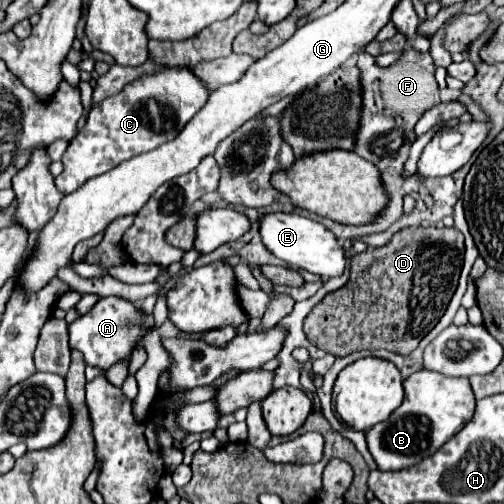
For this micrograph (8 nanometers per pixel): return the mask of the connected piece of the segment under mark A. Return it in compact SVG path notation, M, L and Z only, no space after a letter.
M108 296L108 298L100 298L90 312L86 312L68 326L70 346L84 354L88 366L98 366L102 370L108 370L120 358L130 356L132 344L134 340L142 338L144 328L146 328L144 316L140 316L138 308L132 302L116 296Z

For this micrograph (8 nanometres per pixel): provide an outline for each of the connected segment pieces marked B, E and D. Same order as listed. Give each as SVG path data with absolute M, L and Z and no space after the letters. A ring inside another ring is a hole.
M420 370L404 380L404 402L388 420L366 432L368 450L378 468L400 470L432 456L472 418L476 400L466 378L446 378L432 370Z
M272 212L272 214L262 214L258 226L260 226L262 244L266 246L266 250L272 252L276 258L284 260L286 264L304 268L312 274L318 274L320 278L332 278L332 276L342 274L344 264L346 264L344 250L338 244L336 236L328 228L324 228L320 222L300 216L300 214Z
M402 228L392 236L392 240L380 248L366 250L362 254L356 254L352 258L352 276L346 286L342 286L336 292L330 292L322 302L318 302L312 312L304 320L304 332L306 338L334 354L334 356L346 356L356 350L390 350L394 354L410 354L416 344L436 326L436 322L444 314L444 304L438 300L450 300L456 292L458 278L462 272L462 260L464 260L464 236L456 228ZM354 288L360 290L362 306L356 306L354 300ZM412 288L414 294L420 294L418 308L410 308L412 300Z

